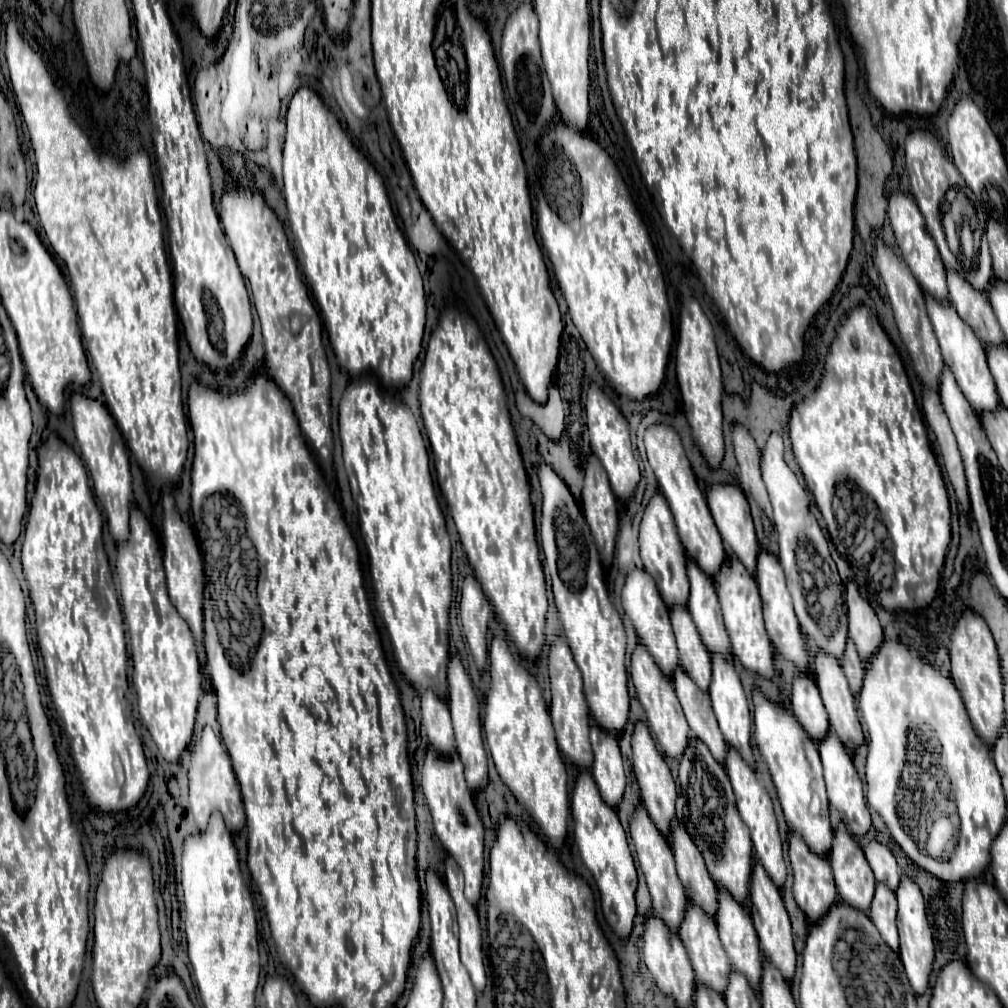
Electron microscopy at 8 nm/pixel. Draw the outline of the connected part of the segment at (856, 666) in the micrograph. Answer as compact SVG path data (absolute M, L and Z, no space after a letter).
M847 641L847 649L845 649L845 655L841 659L841 667L847 675L849 689L853 693L859 693L861 681L863 681L863 675L865 675L865 667L863 667L863 661L857 657L857 649L855 649L853 641Z

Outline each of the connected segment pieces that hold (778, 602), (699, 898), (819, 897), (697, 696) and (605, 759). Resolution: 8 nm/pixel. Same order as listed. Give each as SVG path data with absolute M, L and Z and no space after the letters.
M761 551L759 553L759 561L757 561L757 571L755 571L755 579L759 585L759 593L761 593L761 601L763 601L763 619L765 619L765 631L773 643L773 647L779 651L779 655L783 655L787 661L791 661L795 667L799 667L801 671L805 671L809 667L809 659L807 659L807 639L801 633L801 627L797 623L797 617L793 613L793 603L791 603L791 595L783 577L783 569L777 561L777 557Z
M681 823L673 825L671 847L677 863L677 875L685 887L685 893L691 903L699 905L709 917L717 913L717 887L709 877L705 863L701 861L699 849L693 845L689 833Z
M793 833L789 837L789 861L791 861L791 869L793 869L793 895L795 895L797 905L807 915L809 921L821 919L829 911L833 901L837 899L837 889L833 885L833 875L831 875L829 863L823 857L817 857L815 853L811 853L809 847L805 845L805 841L801 841L801 837L797 837L797 833Z
M681 667L673 675L673 687L675 687L677 699L683 707L683 713L687 717L691 735L695 739L703 741L709 747L715 761L723 765L727 745L725 745L725 739L721 737L717 719L715 719L713 709L709 705L709 697L705 693L701 693L701 689L697 689L697 685L693 685L689 675Z
M593 723L591 741L593 741L593 753L595 753L591 775L597 783L601 799L615 809L621 803L623 791L625 791L625 769L623 769L617 739Z

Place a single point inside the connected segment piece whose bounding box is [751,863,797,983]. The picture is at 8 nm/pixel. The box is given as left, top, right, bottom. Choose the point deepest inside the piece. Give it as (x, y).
(771, 921)

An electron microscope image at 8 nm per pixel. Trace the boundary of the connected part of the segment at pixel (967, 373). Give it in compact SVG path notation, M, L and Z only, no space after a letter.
M927 297L925 301L927 301L927 313L931 319L935 337L941 347L943 361L953 371L961 393L965 395L965 399L969 401L969 405L973 407L977 417L981 417L981 413L985 413L985 411L993 413L999 407L999 401L997 401L997 389L993 385L991 371L987 367L985 347L981 345L981 341L977 341L973 329L969 329L969 325L965 325L965 321L961 321L961 317L957 317L957 311L949 303L933 301L933 297Z

